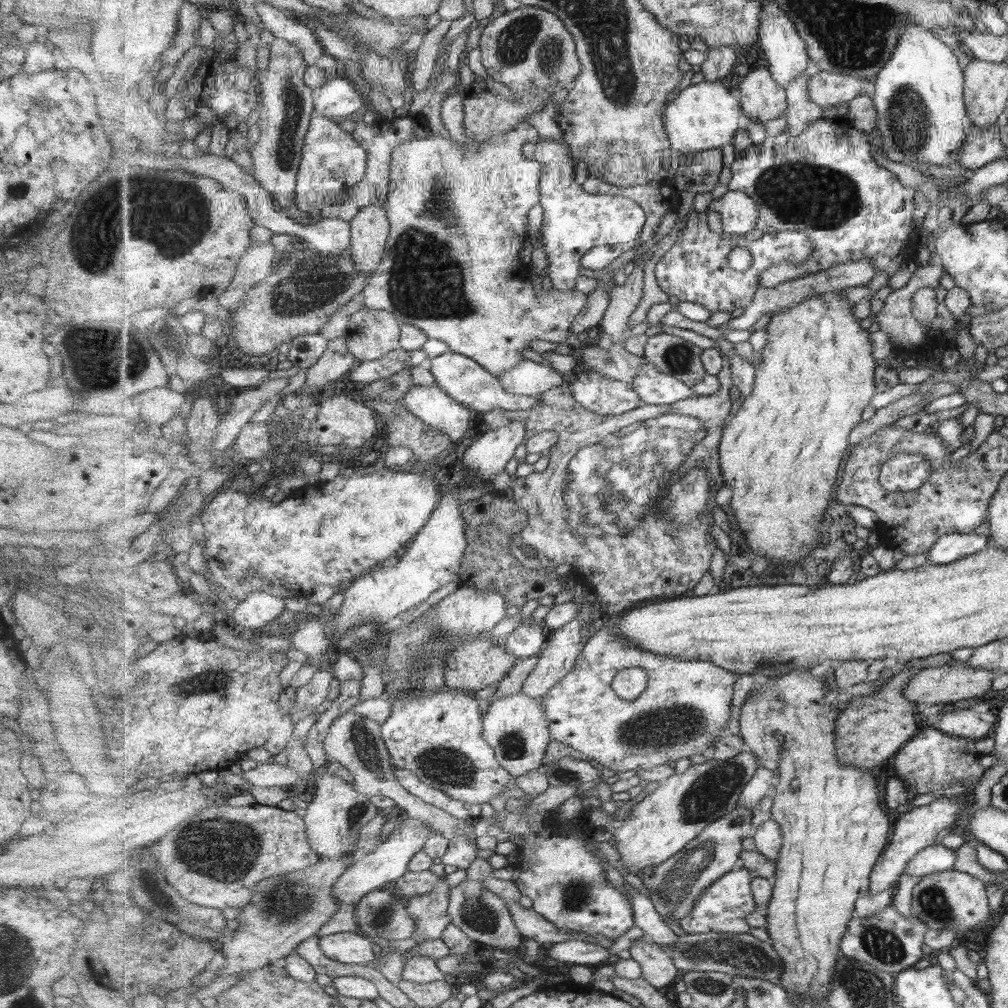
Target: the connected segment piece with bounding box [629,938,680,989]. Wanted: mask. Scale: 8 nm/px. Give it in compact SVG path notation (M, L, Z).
M642 938L633 942L629 948L632 959L641 964L641 977L647 980L657 989L676 983L679 978L679 970L671 956L663 951L662 946L653 942L643 941Z

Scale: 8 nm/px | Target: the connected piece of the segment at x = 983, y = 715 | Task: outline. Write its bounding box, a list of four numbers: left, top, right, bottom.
[937,708,995,740]

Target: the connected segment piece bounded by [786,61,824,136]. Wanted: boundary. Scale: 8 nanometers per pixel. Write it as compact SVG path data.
M811 61L802 76L787 84L786 95L789 104L787 131L791 135L799 136L811 123L824 119L821 106L811 100L809 93L811 78L819 72L822 72L820 66L815 61Z

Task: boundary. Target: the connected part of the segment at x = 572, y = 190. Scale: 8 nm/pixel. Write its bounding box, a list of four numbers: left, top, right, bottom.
[535,139,648,289]

